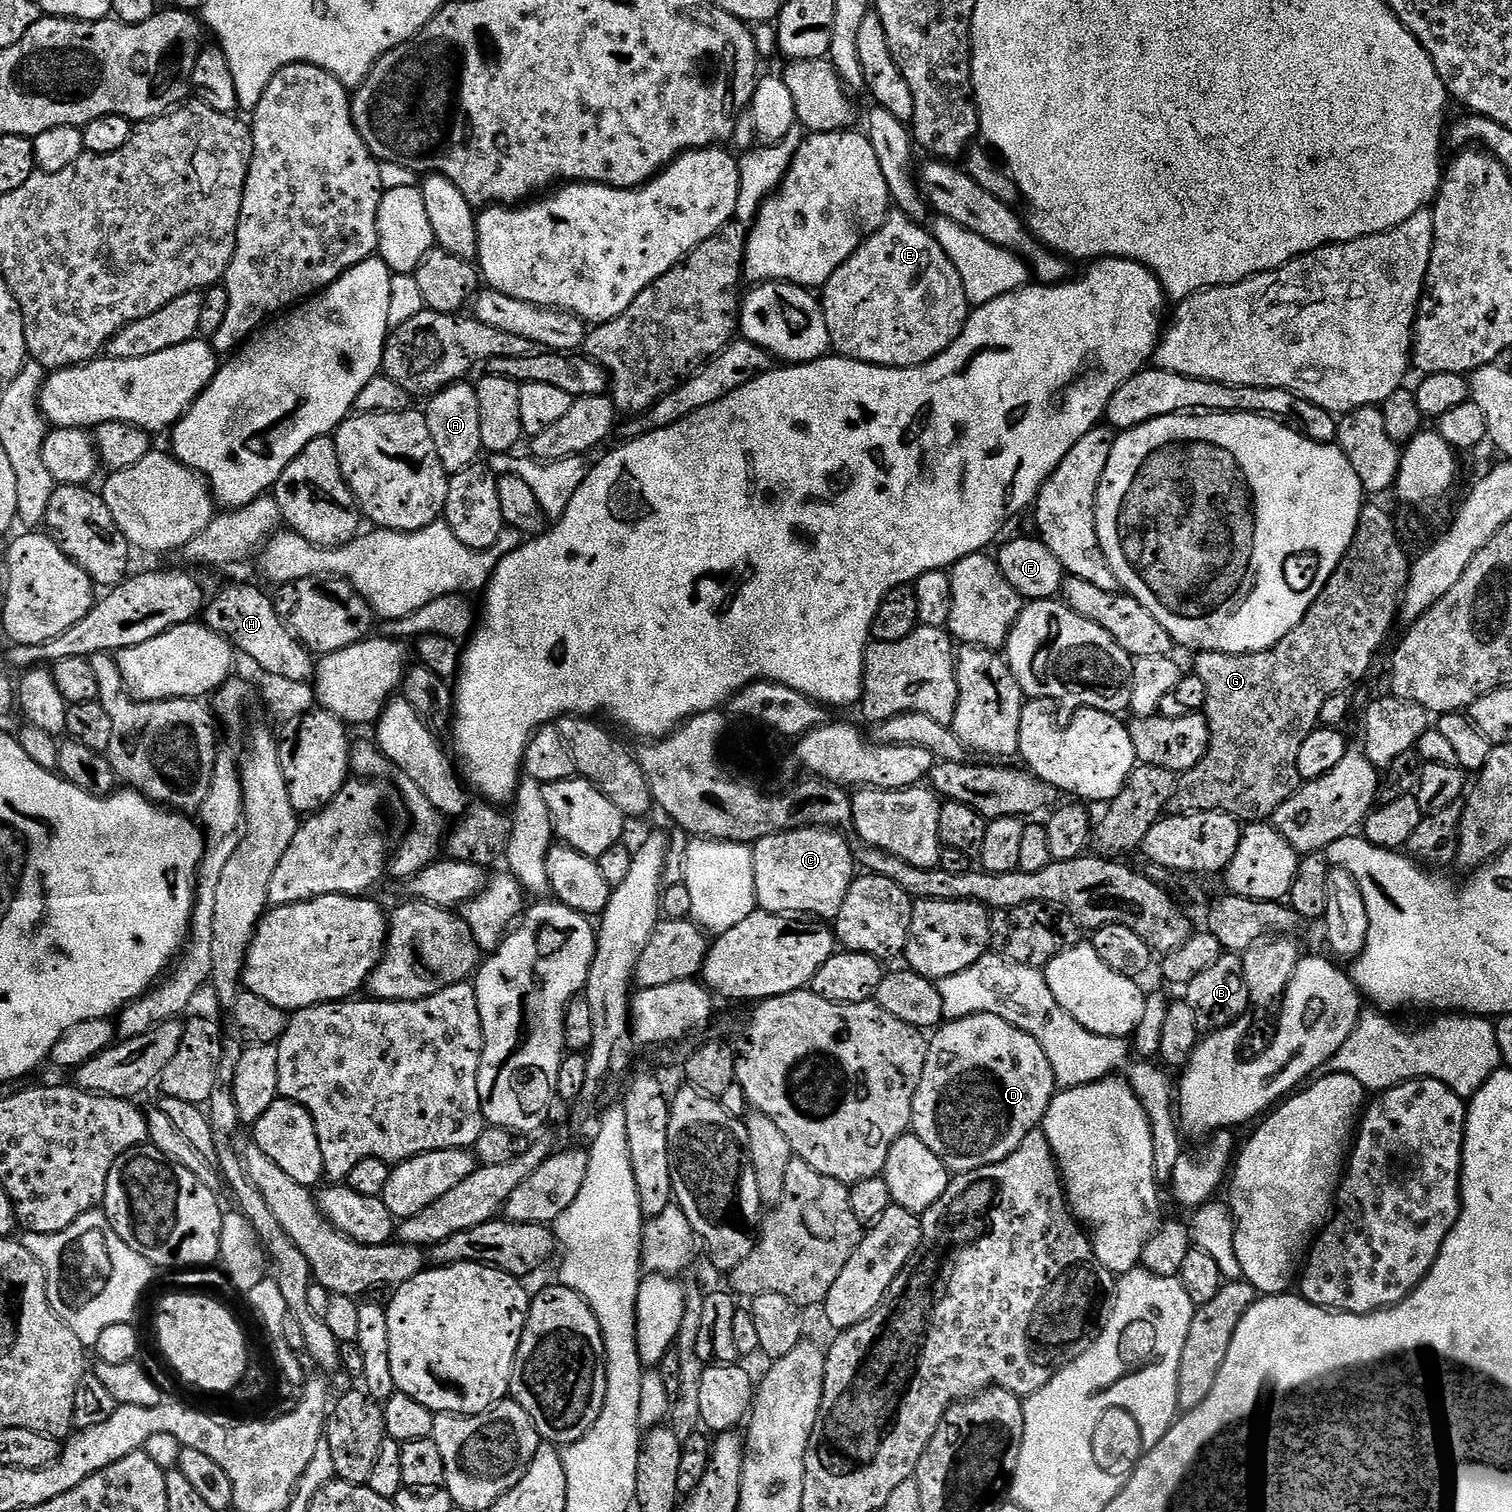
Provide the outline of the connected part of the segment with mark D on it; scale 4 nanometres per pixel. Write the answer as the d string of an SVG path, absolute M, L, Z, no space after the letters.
M989 1012L948 1020L935 1029L934 1035L936 1037L928 1040L926 1066L914 1094L911 1131L934 1150L952 1174L978 1170L1010 1158L1010 1154L1022 1146L1022 1138L1041 1127L1052 1097L1058 1091L1046 1050L1042 1050L1033 1036Z

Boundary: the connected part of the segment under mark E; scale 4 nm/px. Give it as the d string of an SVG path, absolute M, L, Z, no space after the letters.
M893 211L887 222L824 283L822 307L826 326L832 348L844 359L876 364L879 368L913 368L942 354L962 334L970 315L962 278L935 235L924 227L903 212Z

